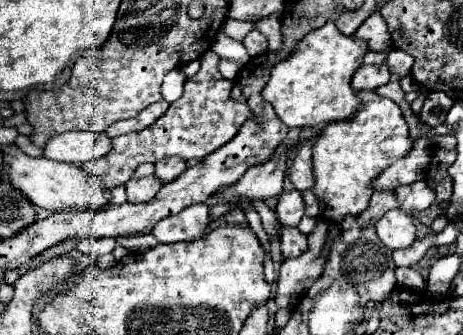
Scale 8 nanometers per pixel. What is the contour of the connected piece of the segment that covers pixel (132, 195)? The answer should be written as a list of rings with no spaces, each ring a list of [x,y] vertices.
[[[154,175],[150,177],[140,177],[140,179],[132,179],[126,183],[126,191],[128,191],[128,201],[132,203],[144,203],[148,199],[152,199],[162,187],[162,181]]]

